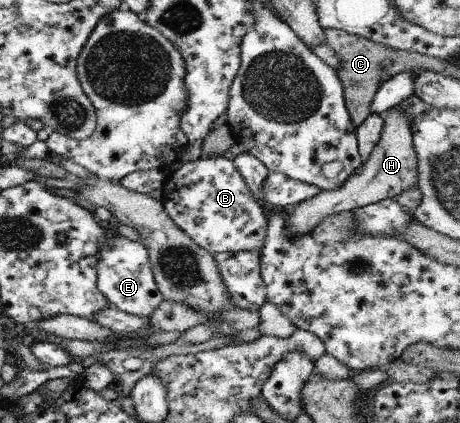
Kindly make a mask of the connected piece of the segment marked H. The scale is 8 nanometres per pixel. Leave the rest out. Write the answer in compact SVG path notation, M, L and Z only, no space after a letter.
M396 106L381 114L384 127L379 142L373 147L369 158L358 173L350 176L338 189L321 191L310 199L290 208L286 216L286 225L292 237L310 233L321 219L352 211L382 200L394 199L403 191L415 187L418 181L418 158L414 149L411 122L402 109Z

